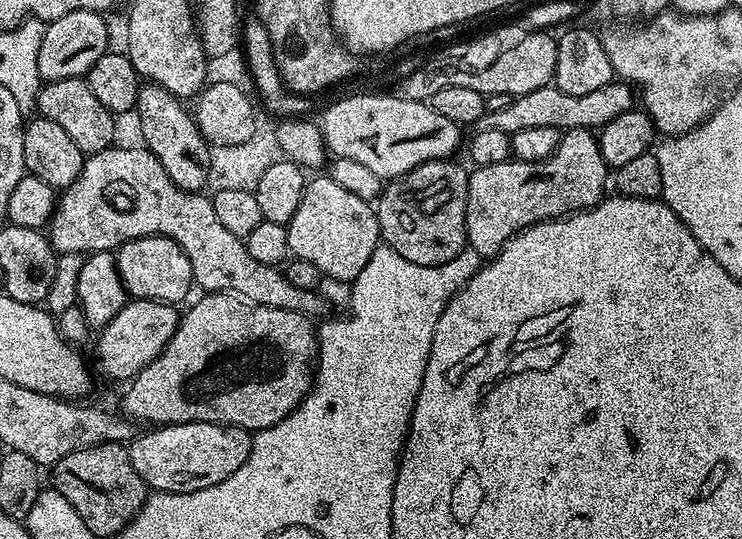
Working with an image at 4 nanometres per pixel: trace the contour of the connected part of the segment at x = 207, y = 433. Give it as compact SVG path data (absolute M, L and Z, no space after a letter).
M190 422L156 426L148 431L152 432L141 431L127 450L134 470L138 470L152 492L193 492L214 486L230 478L248 460L252 449L253 433L232 424Z

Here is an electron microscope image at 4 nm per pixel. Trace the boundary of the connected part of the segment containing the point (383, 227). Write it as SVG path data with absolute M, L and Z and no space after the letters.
M455 159L447 160L431 160L430 162L422 162L414 170L410 170L406 174L389 179L383 185L382 191L375 201L374 207L376 217L378 218L378 226L380 227L381 241L387 247L393 248L398 254L402 254L402 258L406 258L406 262L414 262L418 266L442 266L446 262L450 262L468 243L468 235L466 234L466 198L468 197L468 178L469 169L463 168L460 164L455 164Z

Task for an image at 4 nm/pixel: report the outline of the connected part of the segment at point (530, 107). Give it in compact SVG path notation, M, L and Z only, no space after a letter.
M619 78L613 79L611 84L601 86L590 94L581 96L566 94L561 88L555 86L530 90L530 94L511 97L509 105L502 110L484 111L474 128L475 130L502 130L509 134L518 130L530 130L533 126L550 126L561 130L569 128L599 130L614 118L618 118L618 114L633 111L632 92L634 96L633 85Z

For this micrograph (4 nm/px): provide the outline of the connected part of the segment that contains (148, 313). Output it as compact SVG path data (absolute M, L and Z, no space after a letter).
M129 299L127 304L110 318L105 328L99 329L96 340L96 364L104 376L112 380L131 381L174 338L174 330L180 324L181 313L176 304L167 304L161 300L138 300Z

